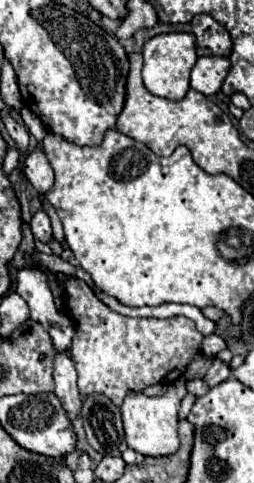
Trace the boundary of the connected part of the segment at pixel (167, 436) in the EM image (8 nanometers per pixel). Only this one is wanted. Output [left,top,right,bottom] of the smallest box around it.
[120,379,186,457]

